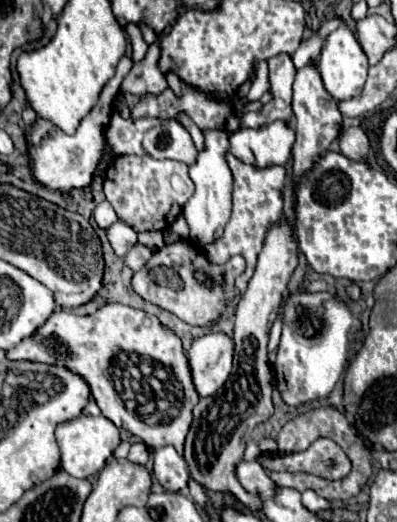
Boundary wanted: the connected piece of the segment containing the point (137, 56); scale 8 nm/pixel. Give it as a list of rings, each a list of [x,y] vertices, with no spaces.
[[[126,25],[124,31],[128,33],[128,37],[130,37],[130,41],[132,41],[132,61],[138,63],[138,61],[146,55],[148,45],[146,45],[146,41],[144,41],[144,37],[142,37],[138,25]]]

